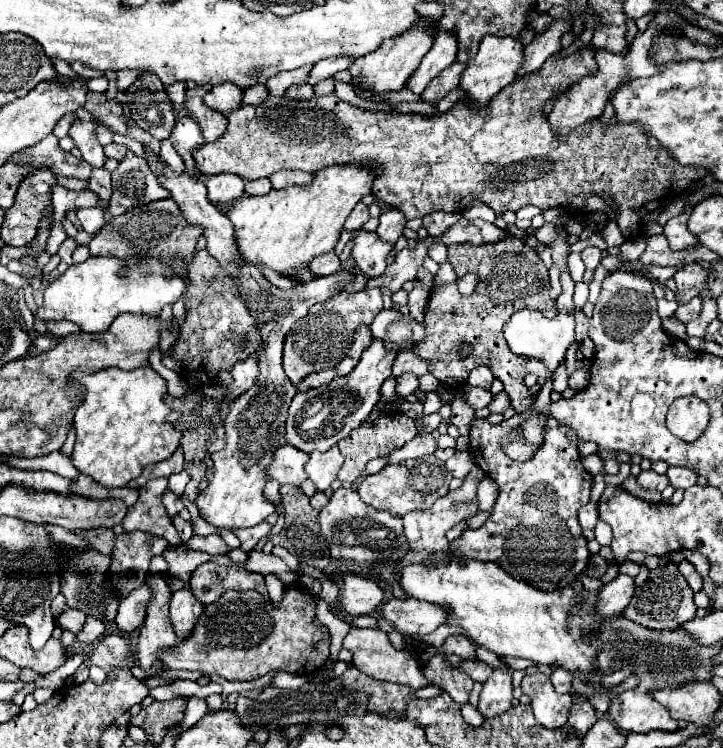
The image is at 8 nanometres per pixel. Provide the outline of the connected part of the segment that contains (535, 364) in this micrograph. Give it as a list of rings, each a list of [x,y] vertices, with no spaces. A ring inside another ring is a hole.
[[[504,237],[504,241],[496,245],[448,245],[448,263],[454,267],[458,277],[464,277],[466,273],[478,273],[478,285],[472,295],[460,295],[456,283],[446,283],[430,293],[424,321],[426,337],[414,347],[414,353],[432,363],[430,373],[446,387],[460,387],[468,373],[478,365],[490,367],[494,377],[504,383],[504,391],[508,393],[514,411],[528,411],[534,399],[530,397],[524,377],[534,373],[538,377],[538,385],[542,387],[546,383],[548,369],[544,369],[542,361],[514,355],[502,337],[502,327],[504,321],[516,313],[516,309],[538,309],[546,317],[556,317],[558,307],[550,297],[548,267],[540,261],[536,251],[528,249],[528,245],[516,237]],[[462,341],[470,345],[470,355],[464,359],[456,349]]]

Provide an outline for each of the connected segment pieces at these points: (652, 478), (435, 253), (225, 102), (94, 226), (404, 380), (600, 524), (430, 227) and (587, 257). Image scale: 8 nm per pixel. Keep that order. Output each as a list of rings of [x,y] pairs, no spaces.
[[[642,471],[638,475],[638,485],[644,487],[644,489],[658,489],[658,491],[662,491],[664,487],[668,487],[668,479],[666,479],[666,475],[658,475],[654,471]]]
[[[436,243],[430,247],[428,255],[438,264],[443,264],[447,262],[447,246]]]
[[[230,81],[220,83],[220,85],[212,85],[210,91],[204,95],[206,105],[212,107],[212,109],[222,111],[224,115],[238,109],[240,99],[242,99],[242,89],[238,89],[238,85],[232,85]]]
[[[96,207],[94,209],[77,209],[77,218],[85,232],[93,235],[105,224],[103,216],[103,208]]]
[[[404,373],[404,375],[400,375],[400,377],[396,377],[396,395],[398,397],[408,397],[408,395],[412,395],[416,389],[418,389],[418,375],[414,375],[414,373]]]
[[[598,520],[595,530],[595,539],[601,546],[610,546],[612,542],[612,530],[604,521]]]
[[[434,211],[424,215],[422,223],[424,229],[428,231],[428,235],[440,235],[444,233],[450,225],[454,225],[460,219],[460,213],[444,213],[444,211]]]
[[[588,247],[580,255],[582,255],[582,261],[584,261],[586,269],[590,269],[590,271],[594,271],[596,265],[600,263],[600,259],[602,259],[602,253],[600,253],[598,247]]]

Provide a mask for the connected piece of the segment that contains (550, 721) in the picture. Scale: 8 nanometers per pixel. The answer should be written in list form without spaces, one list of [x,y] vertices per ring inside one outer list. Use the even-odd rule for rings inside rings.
[[[538,671],[526,675],[522,681],[522,691],[530,697],[534,717],[540,725],[548,729],[560,729],[566,725],[572,695],[558,695],[544,673]]]

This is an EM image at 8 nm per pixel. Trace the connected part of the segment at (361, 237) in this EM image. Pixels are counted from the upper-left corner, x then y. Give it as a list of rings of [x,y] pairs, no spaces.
[[[364,229],[352,231],[352,253],[350,257],[356,261],[360,271],[370,279],[376,279],[386,269],[386,255],[392,251],[392,245],[378,241],[376,233],[368,233]]]

